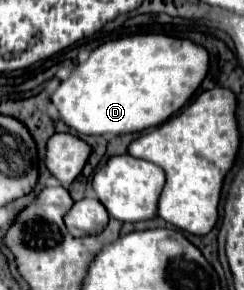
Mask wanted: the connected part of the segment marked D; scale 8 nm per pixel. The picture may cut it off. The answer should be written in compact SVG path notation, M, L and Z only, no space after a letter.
M135 34L97 46L89 58L75 66L71 76L59 84L51 102L57 106L61 120L77 134L131 134L159 126L173 116L199 88L209 68L209 54L191 40L179 40L161 34Z

